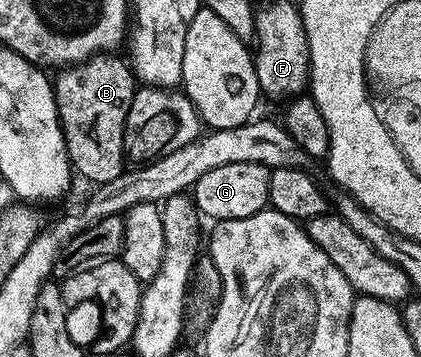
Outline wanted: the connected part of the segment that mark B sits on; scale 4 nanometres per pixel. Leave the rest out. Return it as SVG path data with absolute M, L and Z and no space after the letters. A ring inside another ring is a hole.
M115 53L95 54L75 66L61 69L54 78L56 107L64 143L68 149L68 161L77 175L89 178L92 184L114 180L126 169L124 153L124 129L126 112L130 112L130 100L138 89L131 65Z

